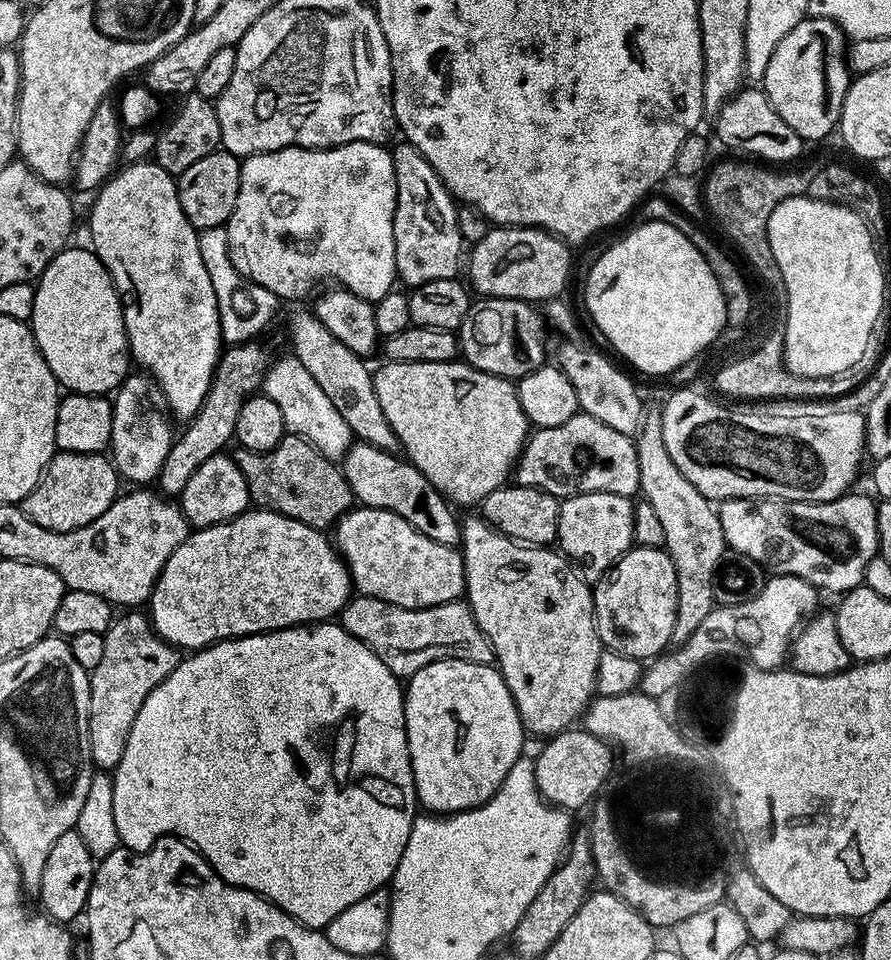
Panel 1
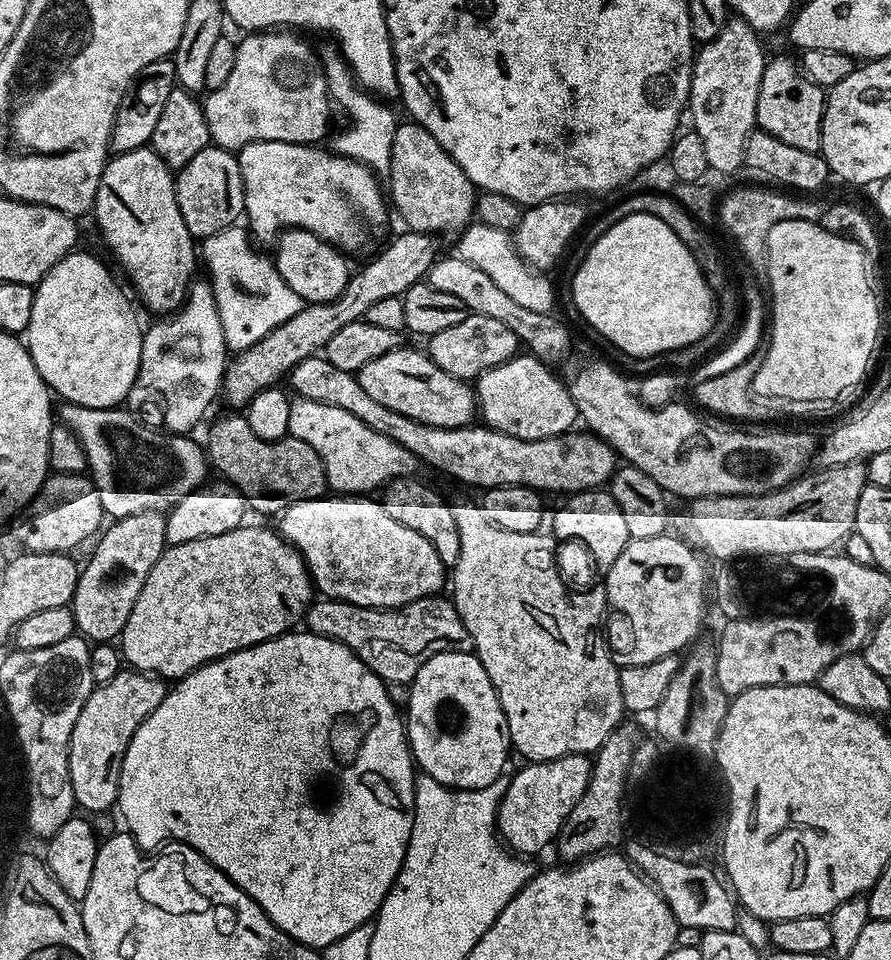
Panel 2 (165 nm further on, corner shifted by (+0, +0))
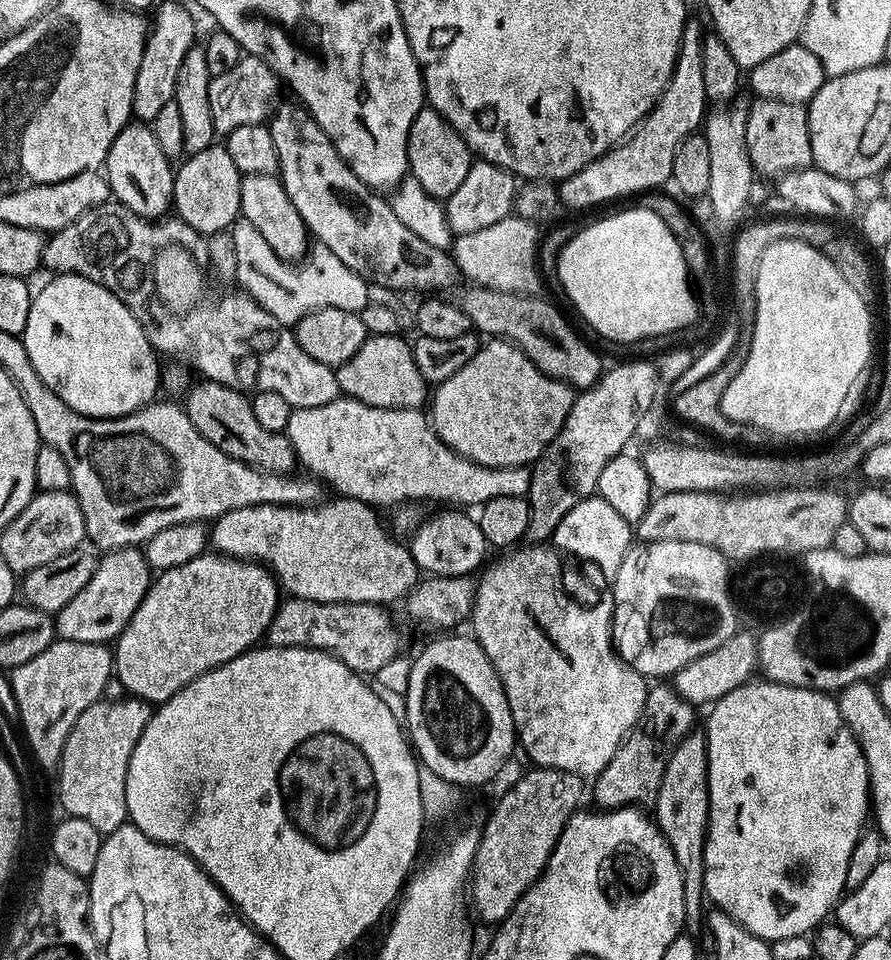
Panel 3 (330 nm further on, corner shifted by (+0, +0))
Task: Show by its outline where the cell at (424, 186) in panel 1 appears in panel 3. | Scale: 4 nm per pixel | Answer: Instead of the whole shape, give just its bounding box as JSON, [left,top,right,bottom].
[408,107,474,201]

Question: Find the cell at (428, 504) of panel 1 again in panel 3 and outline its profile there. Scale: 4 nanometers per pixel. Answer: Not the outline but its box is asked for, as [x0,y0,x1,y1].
[410,511,490,577]

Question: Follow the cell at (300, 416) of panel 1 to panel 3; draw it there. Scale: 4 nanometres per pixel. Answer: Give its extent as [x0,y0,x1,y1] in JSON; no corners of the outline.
[286,398,531,506]

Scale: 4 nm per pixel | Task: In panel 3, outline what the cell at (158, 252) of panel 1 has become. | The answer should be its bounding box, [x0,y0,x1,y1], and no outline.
[102,122,174,220]

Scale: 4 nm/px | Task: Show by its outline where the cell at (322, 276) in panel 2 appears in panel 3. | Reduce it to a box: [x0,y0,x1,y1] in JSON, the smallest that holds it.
[240,175,310,262]

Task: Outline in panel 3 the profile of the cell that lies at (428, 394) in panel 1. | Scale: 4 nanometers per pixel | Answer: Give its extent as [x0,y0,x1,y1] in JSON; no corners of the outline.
[336,334,430,410]

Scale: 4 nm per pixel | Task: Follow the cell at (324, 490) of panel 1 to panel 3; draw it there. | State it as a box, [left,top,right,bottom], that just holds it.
[182,379,297,474]

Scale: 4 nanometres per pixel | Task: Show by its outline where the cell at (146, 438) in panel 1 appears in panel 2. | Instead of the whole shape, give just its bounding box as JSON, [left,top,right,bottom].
[126,283,230,434]

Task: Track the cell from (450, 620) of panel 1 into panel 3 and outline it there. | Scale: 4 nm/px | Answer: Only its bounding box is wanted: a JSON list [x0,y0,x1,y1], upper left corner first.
[266,598,400,674]

